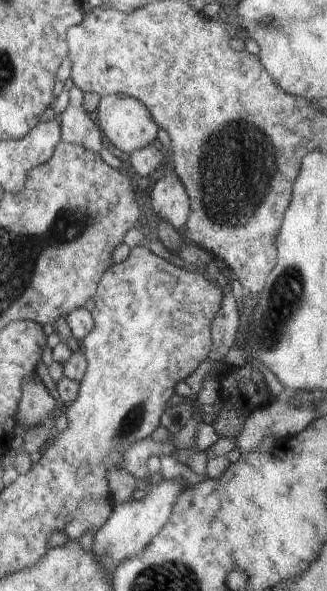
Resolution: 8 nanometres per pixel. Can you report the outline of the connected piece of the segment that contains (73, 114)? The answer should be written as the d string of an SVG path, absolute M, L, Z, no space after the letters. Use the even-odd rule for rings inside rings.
M76 86L69 91L68 107L58 117L61 139L71 144L83 145L86 149L99 153L104 148L100 131L83 108L84 94Z

